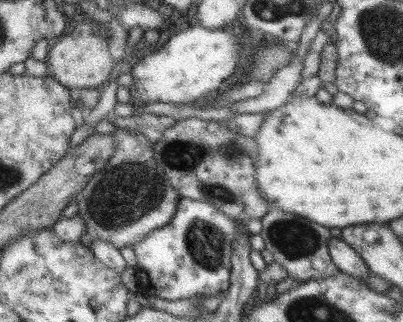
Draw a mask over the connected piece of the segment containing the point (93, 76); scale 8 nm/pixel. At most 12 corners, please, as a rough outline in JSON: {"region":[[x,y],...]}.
{"region":[[88,18],[51,42],[50,74],[74,92],[103,87],[110,32]]}

